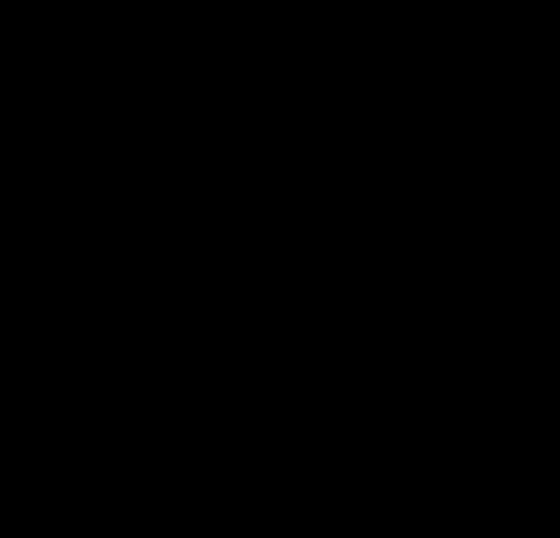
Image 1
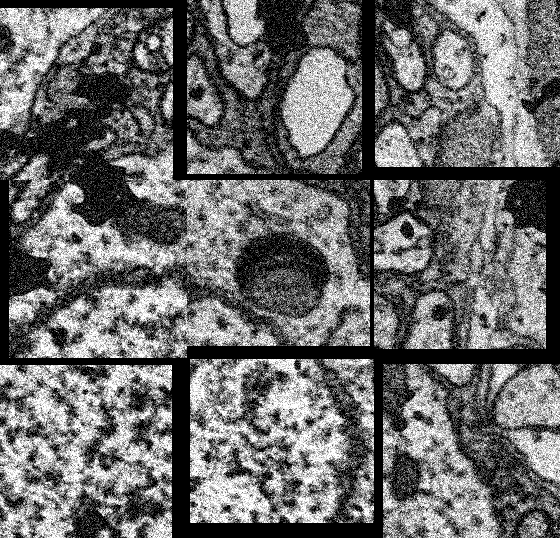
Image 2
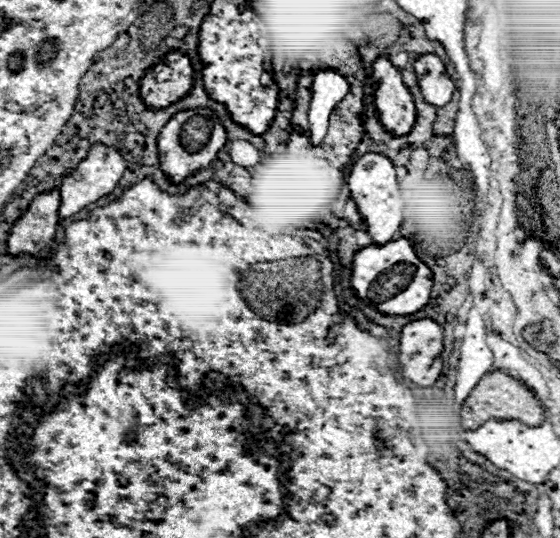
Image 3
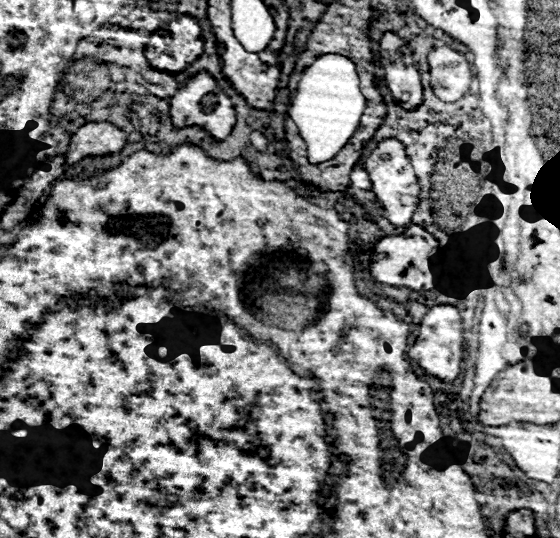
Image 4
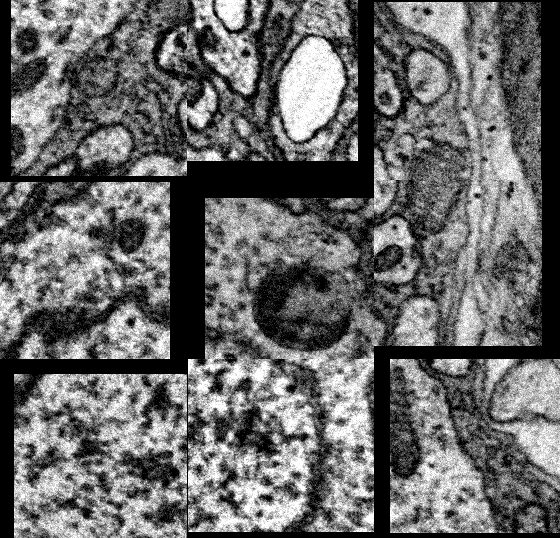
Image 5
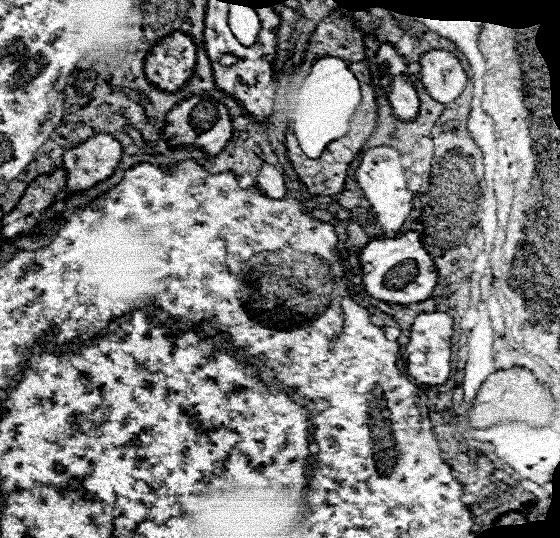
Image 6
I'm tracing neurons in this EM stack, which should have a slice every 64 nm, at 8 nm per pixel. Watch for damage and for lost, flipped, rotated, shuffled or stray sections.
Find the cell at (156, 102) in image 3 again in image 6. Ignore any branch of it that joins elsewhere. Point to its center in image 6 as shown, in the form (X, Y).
(173, 60)

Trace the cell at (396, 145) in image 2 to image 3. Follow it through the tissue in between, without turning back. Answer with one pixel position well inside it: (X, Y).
(373, 183)

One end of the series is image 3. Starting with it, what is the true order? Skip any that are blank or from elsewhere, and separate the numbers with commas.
3, 6, 5, 4, 2

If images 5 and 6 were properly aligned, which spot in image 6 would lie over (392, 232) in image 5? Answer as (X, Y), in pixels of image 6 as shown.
(410, 245)

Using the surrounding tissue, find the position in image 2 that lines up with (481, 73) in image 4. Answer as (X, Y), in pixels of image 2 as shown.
(482, 60)

